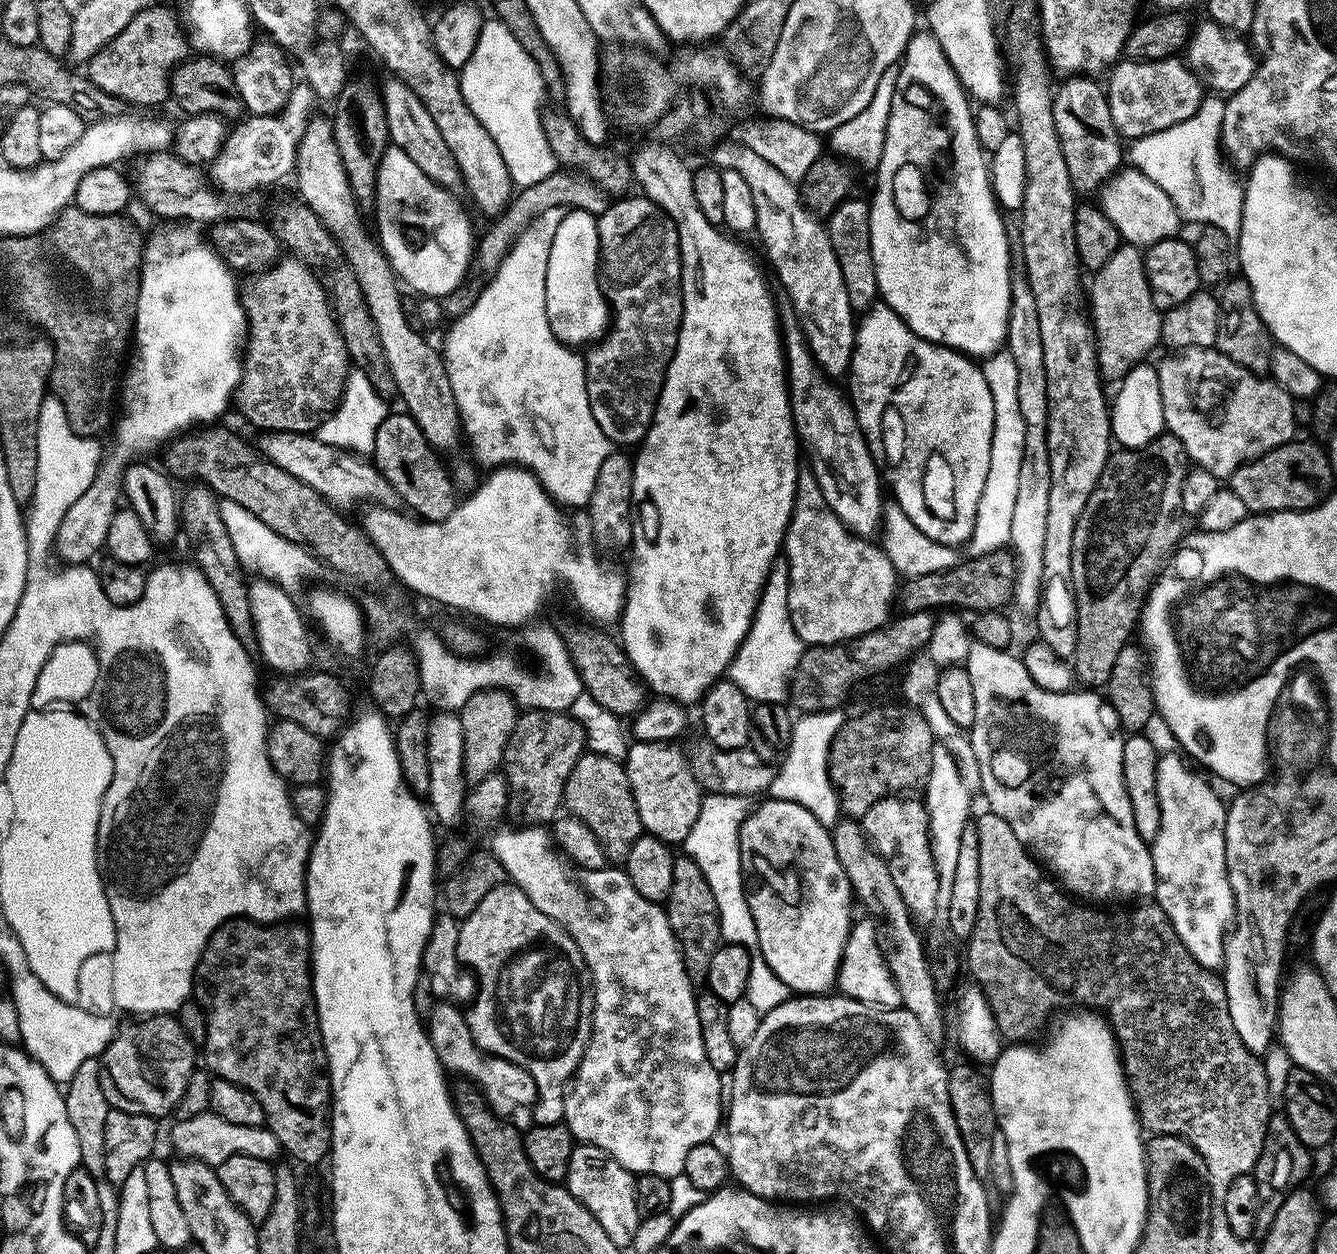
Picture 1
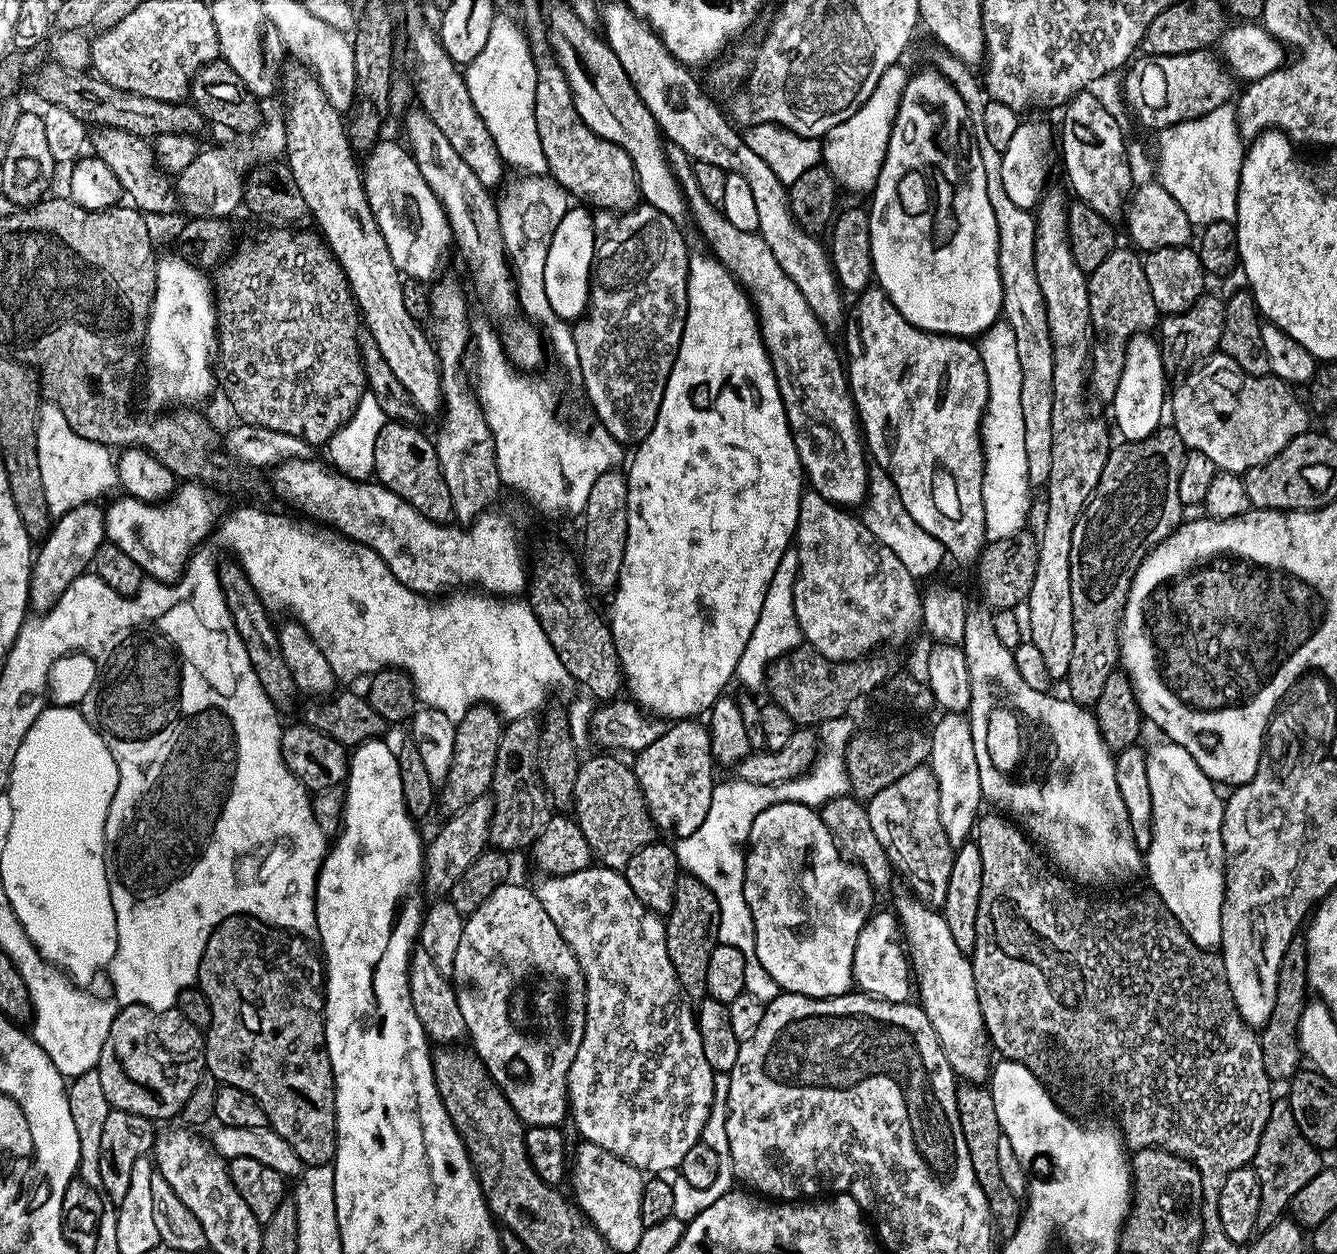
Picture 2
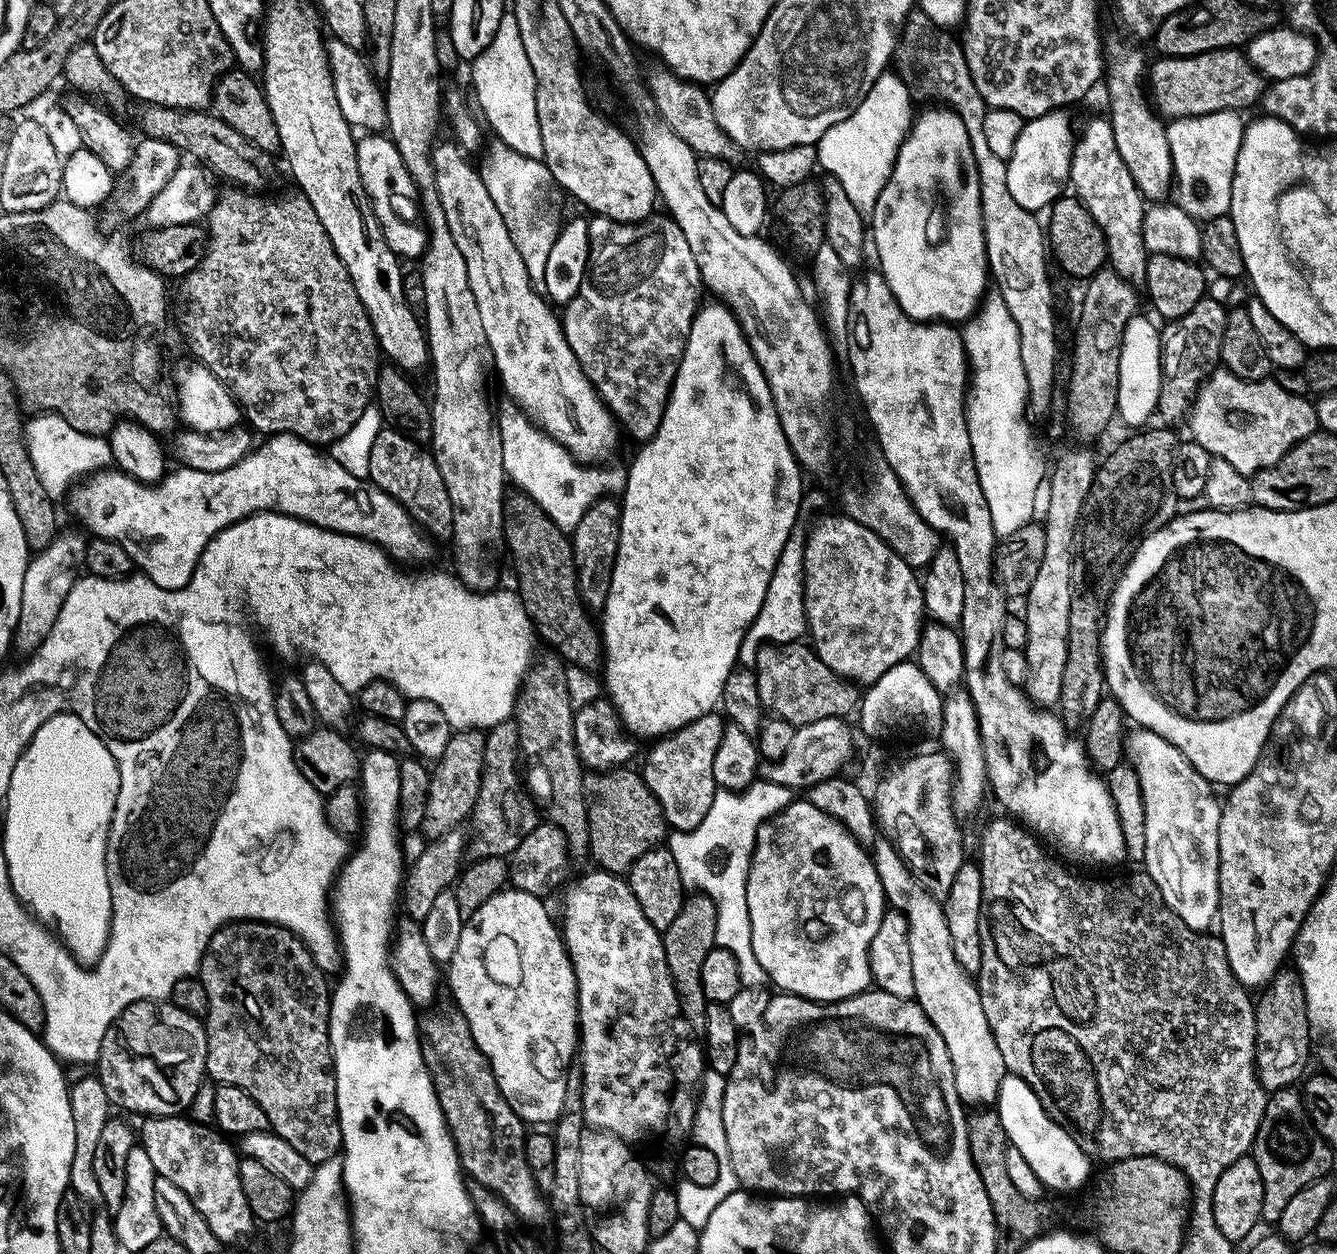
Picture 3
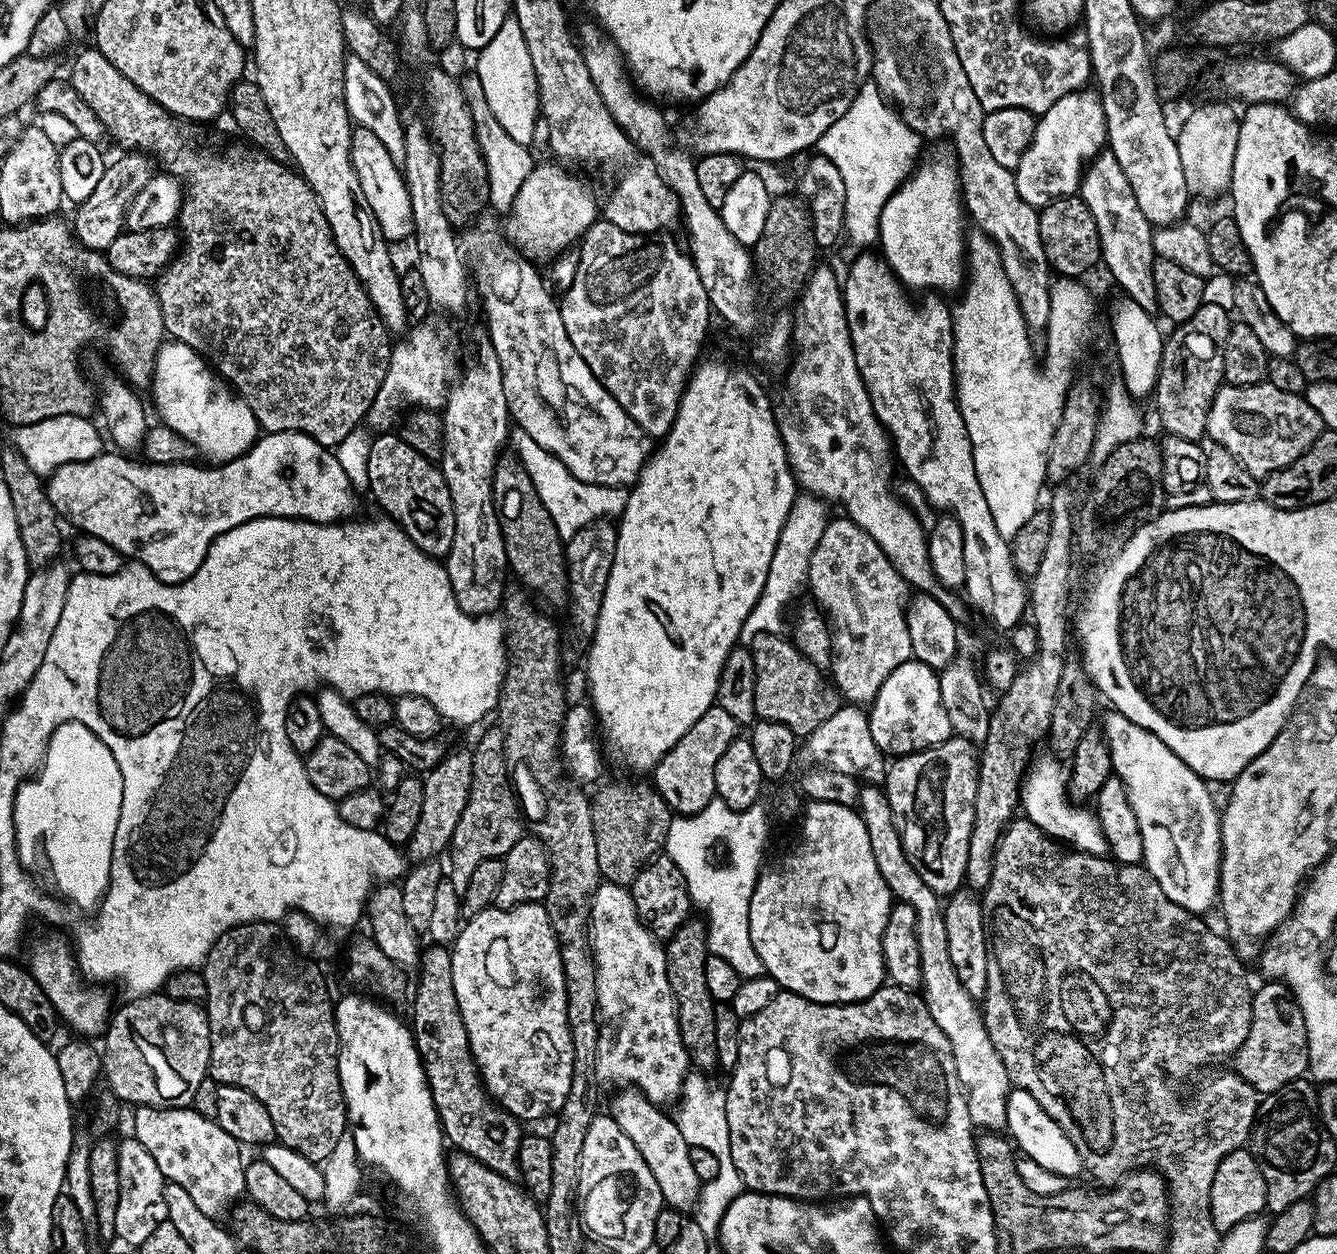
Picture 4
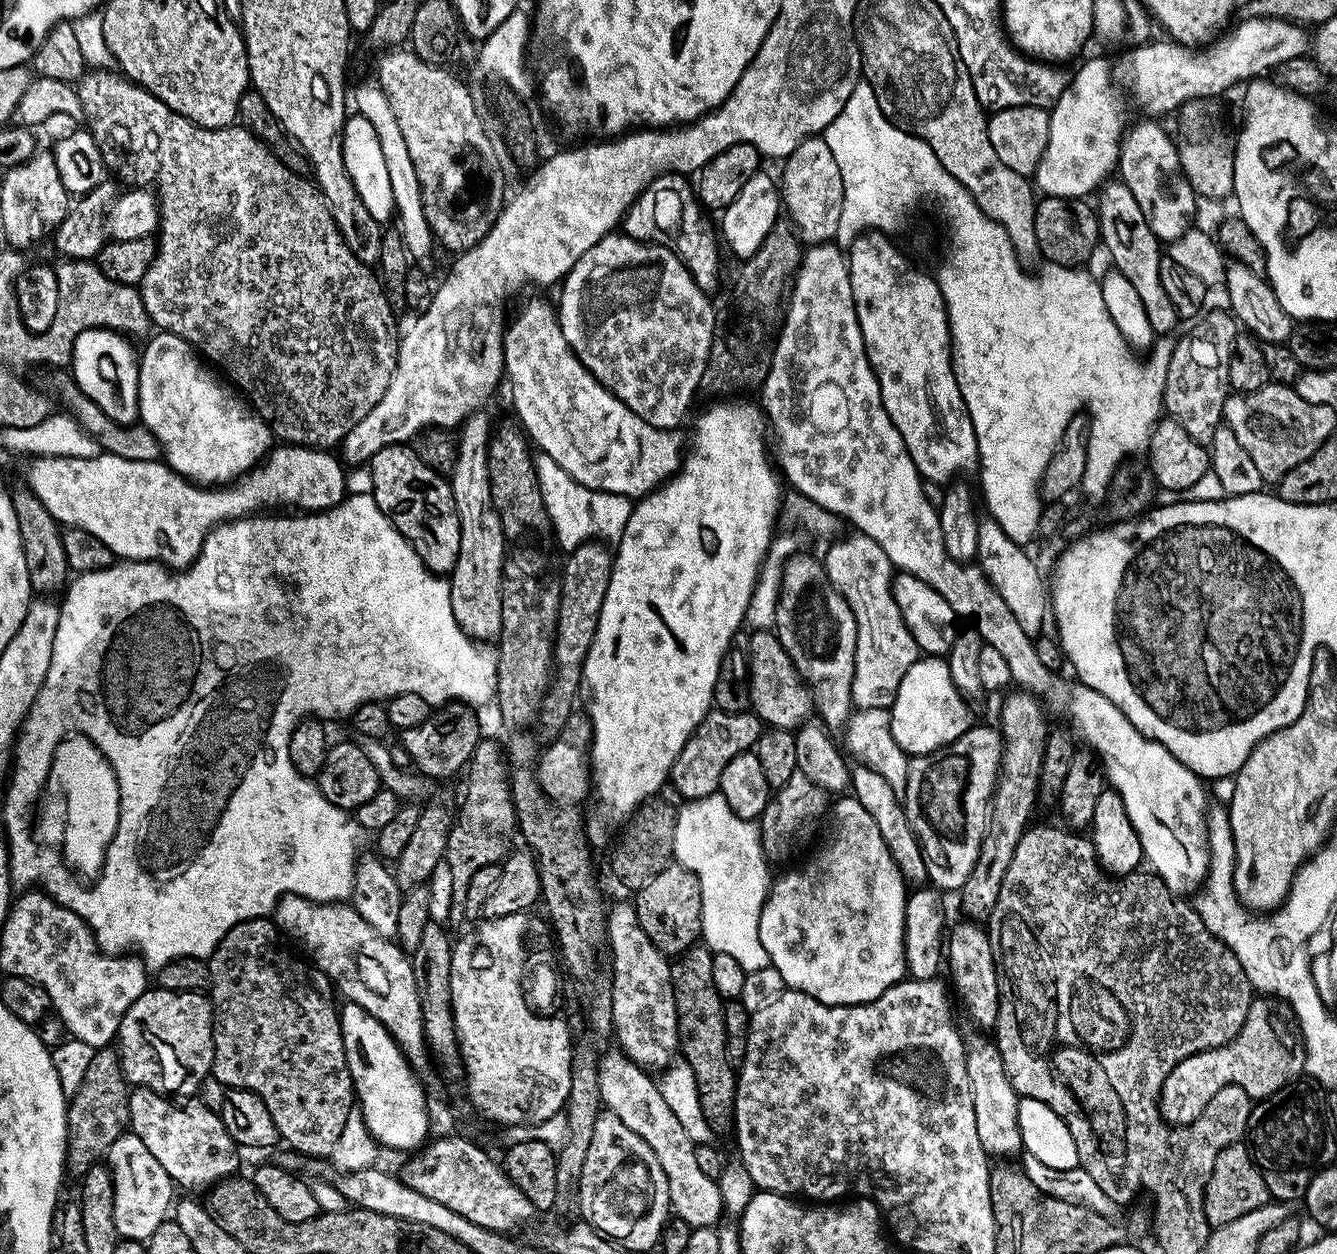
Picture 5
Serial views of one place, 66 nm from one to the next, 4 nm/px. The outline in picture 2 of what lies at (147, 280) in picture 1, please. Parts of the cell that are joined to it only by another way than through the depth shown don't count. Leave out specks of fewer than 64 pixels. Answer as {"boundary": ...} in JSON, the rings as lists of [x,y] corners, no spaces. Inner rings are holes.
{"boundary":[[[161,255],[156,261],[156,293],[148,314],[147,339],[142,345],[146,368],[148,364],[148,396],[156,404],[176,404],[172,406],[187,405],[187,400],[204,402],[213,395],[211,360],[218,352],[218,308],[212,305],[212,288],[201,269],[180,256]],[[80,502],[69,512],[60,516],[60,521],[53,523],[48,529],[35,553],[32,562],[32,576],[28,580],[28,599],[33,609],[37,608],[40,614],[48,611],[57,602],[60,595],[67,590],[70,582],[85,575],[92,567],[94,550],[105,543],[104,518],[101,509],[92,505],[92,502]]]}

